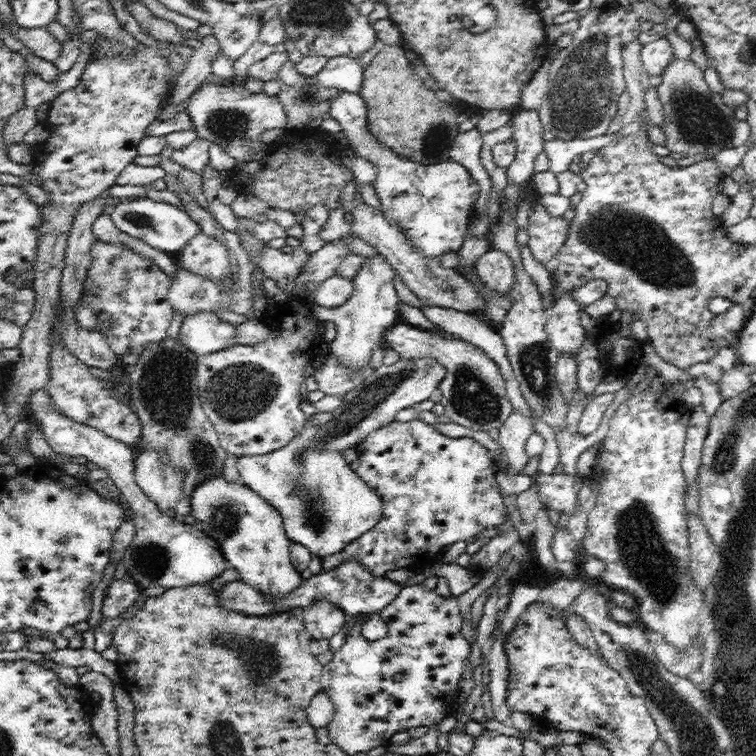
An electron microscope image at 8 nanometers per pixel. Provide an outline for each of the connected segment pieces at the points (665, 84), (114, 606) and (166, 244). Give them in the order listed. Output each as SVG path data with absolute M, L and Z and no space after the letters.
M690 58L686 61L674 59L663 72L663 81L658 89L666 113L666 146L670 151L688 156L704 152L714 158L722 149L746 145L751 127L746 121L737 120L735 109L728 107L718 93L710 91L704 81L704 71L698 69Z
M124 576L120 580L109 580L110 588L106 591L103 602L104 619L116 618L127 608L130 608L137 601L141 593L140 588L134 585L128 577Z
M150 198L123 200L117 204L111 219L115 225L130 236L143 240L146 244L162 252L182 252L189 242L202 233L202 227L190 215L180 209L173 199L160 202Z

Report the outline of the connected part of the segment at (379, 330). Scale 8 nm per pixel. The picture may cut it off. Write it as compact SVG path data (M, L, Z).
M372 251L362 255L362 264L355 274L352 284L353 291L350 300L338 310L325 310L317 303L308 305L308 312L322 324L337 325L335 341L330 344L334 353L344 364L362 366L372 352L382 345L382 334L401 321L398 311L399 293L395 286L397 277L395 268L379 252Z

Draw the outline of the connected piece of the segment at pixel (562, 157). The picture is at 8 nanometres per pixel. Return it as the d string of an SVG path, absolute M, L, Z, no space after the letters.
M614 133L609 135L601 134L586 140L560 140L560 138L556 137L552 141L544 141L543 151L552 162L550 170L563 173L570 170L574 156L582 155L588 151L597 151L604 144L608 144L612 138L614 138Z

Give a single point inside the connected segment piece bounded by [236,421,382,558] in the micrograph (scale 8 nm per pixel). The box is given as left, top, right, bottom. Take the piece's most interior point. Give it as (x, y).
(324, 505)

